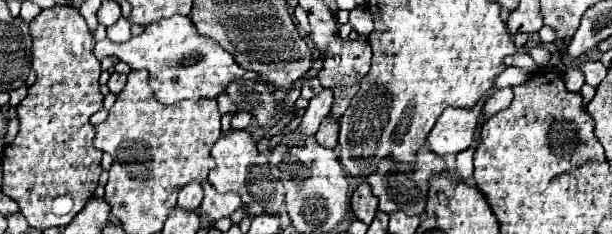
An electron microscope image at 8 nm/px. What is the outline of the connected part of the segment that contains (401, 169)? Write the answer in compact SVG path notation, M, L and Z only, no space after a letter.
M426 145L418 151L416 161L414 163L394 163L392 159L388 159L388 165L382 167L374 173L370 173L366 177L366 181L372 187L372 193L378 197L378 207L386 213L394 213L394 211L404 211L406 215L422 215L424 207L426 207L426 197L428 197L428 179L434 173L442 173L446 171L446 165L442 161L442 157L434 155L434 151L430 151Z

